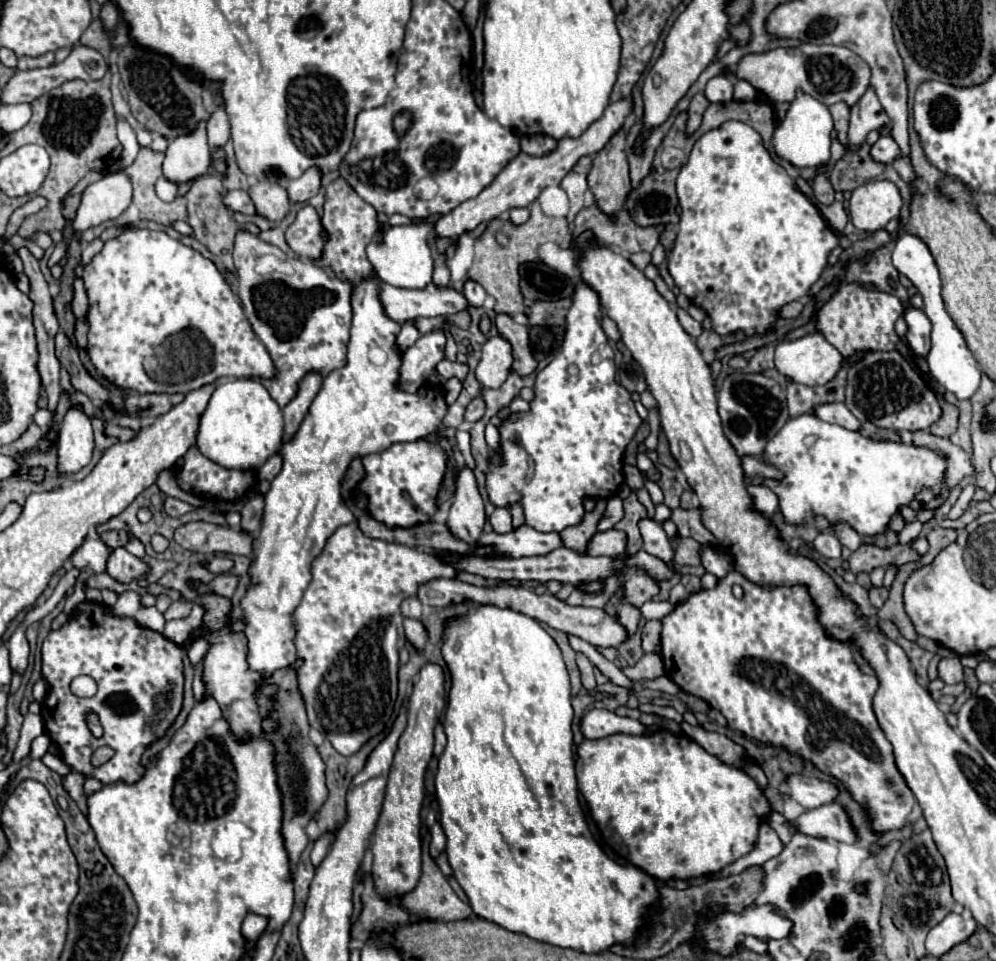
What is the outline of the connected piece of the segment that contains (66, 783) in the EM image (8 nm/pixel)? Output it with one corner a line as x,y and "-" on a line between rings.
70,772
62,778
62,786
64,790
70,794
70,798
78,804
78,808
86,814
88,808
86,808
86,796
84,796
84,790
82,790
82,784
84,784
84,776
82,774
76,774
76,772

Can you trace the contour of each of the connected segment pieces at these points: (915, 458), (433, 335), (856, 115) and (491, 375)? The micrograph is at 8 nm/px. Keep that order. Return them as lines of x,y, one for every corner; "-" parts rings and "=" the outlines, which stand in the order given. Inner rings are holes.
804,414
788,420
784,428
778,432
778,436
774,436
774,440
768,442
764,460
780,468
784,472
784,480
774,482
774,480
764,480
760,476
746,476
746,484
764,482
768,488
772,488
778,494
780,510
786,522
802,524
806,516
822,514
832,524
836,524
838,520
848,522
862,536
880,534
888,526
890,516
898,512
900,504
910,504
914,500
914,494
920,492
924,486
932,486
934,494
940,494
940,486
946,470
946,462
928,448
916,448
904,442
876,442
864,438
860,432
850,432
838,424
822,422
814,414
-
806,436
816,436
818,440
808,446
804,442
=
440,328
420,336
402,356
400,388
406,392
416,392
426,378
436,372
436,364
444,360
444,346
446,336
=
868,86
864,96
852,106
852,118
850,118
850,130
848,130
848,150
858,148
858,144
864,142
870,130
878,130
886,122
888,122
888,116
874,88
=
494,336
482,346
482,358
476,366
476,378
484,388
500,388
512,366
512,346
506,338

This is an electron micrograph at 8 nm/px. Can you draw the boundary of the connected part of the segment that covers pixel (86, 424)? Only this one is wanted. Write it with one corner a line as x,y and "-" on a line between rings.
72,406
62,424
58,434
58,466
62,472
76,472
84,468
94,450
94,438
90,428
90,418
84,414
82,406

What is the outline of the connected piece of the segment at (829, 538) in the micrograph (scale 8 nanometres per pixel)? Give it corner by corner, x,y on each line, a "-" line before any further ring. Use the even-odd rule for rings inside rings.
820,532
820,534
814,538
814,548
816,548
822,556
826,556
826,558
840,558
842,544
840,544
840,540
838,540
834,534

